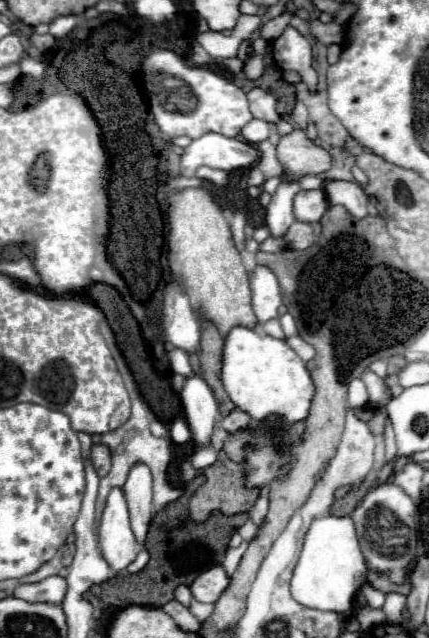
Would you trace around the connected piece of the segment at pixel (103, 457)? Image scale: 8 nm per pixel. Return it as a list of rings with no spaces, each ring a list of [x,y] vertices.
[[[94,444],[92,452],[90,452],[90,460],[92,460],[94,470],[100,478],[108,474],[108,470],[110,470],[110,450],[106,450],[106,446]]]

